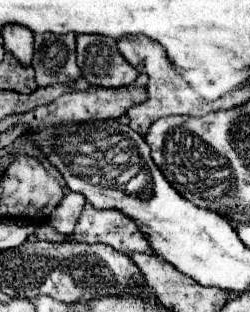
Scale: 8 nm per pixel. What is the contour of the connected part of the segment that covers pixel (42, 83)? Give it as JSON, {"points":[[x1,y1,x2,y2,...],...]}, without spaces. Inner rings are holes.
{"points":[[35,34,33,68,39,88,77,80,81,72,75,64,75,34]]}

